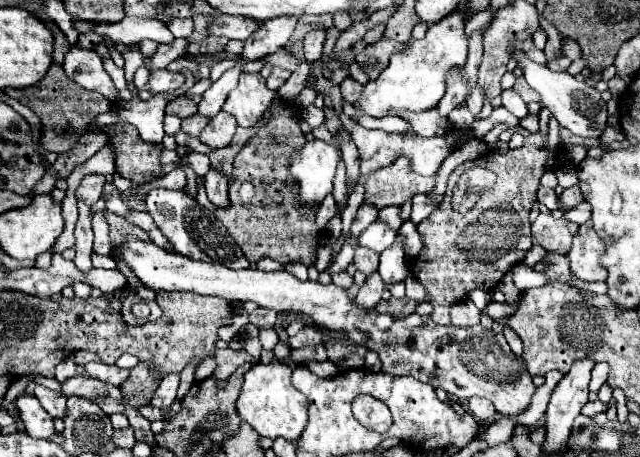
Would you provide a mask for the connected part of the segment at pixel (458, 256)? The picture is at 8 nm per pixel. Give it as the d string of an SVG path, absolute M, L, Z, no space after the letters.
M539 130L525 138L525 144L519 150L509 150L507 154L489 152L489 156L465 162L453 172L461 174L465 168L481 164L497 174L497 182L493 188L483 190L477 204L465 214L453 210L451 190L447 190L437 210L417 226L423 248L415 258L411 258L411 272L423 284L429 298L427 302L433 306L431 320L449 326L453 304L465 300L471 290L495 288L507 270L523 262L525 254L533 246L529 230L529 210L533 206L531 196L533 200L537 198L539 178L545 172L547 160L549 142Z

